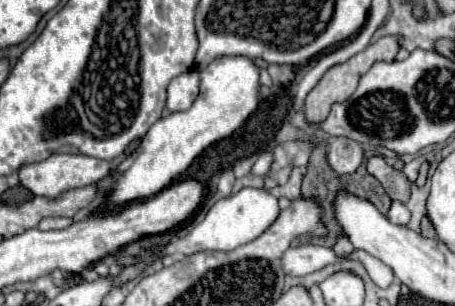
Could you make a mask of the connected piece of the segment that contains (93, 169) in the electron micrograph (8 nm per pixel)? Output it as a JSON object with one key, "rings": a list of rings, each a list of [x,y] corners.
{"rings":[[[60,153],[60,155],[50,155],[48,159],[44,159],[40,163],[30,163],[26,167],[26,171],[20,171],[20,173],[22,173],[22,185],[26,185],[34,195],[52,199],[72,187],[84,187],[84,185],[104,179],[110,173],[110,169],[112,169],[110,161],[104,161],[104,159],[92,159],[88,155]]]}

